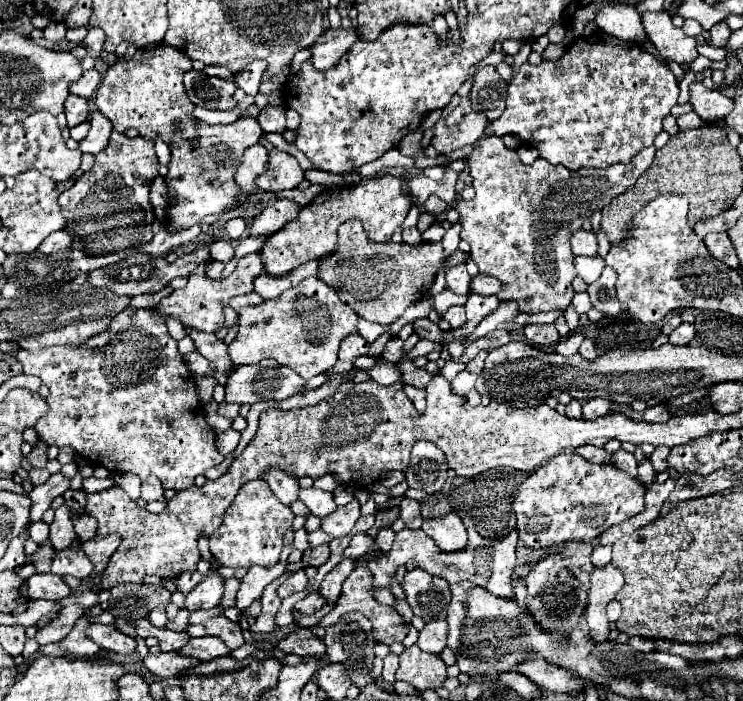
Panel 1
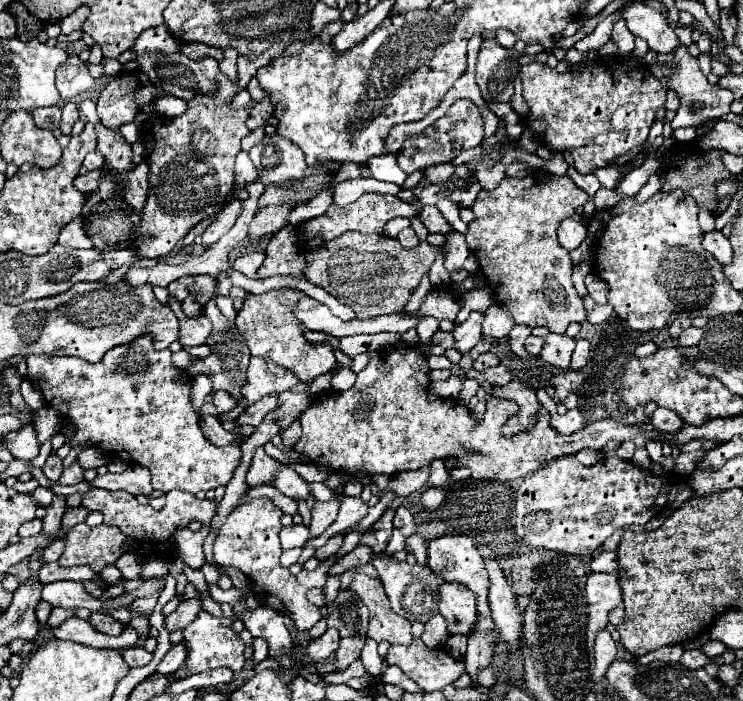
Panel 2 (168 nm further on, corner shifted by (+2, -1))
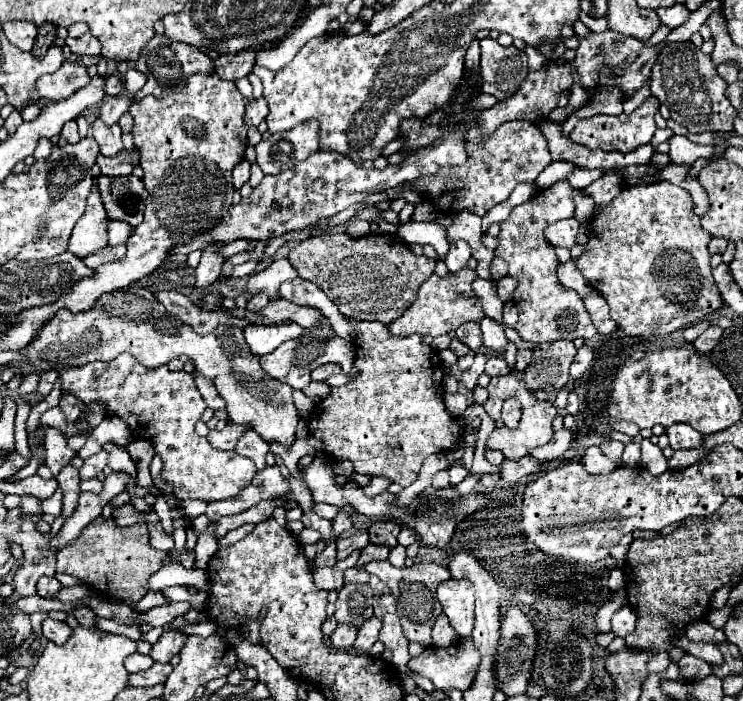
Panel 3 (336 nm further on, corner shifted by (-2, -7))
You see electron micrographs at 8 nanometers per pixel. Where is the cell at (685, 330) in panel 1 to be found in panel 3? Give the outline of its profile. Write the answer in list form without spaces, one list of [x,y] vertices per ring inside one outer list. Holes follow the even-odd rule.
[[[709,327],[707,331],[703,331],[703,333],[693,341],[693,349],[699,351],[699,353],[709,353],[709,351],[719,343],[721,333],[723,333],[721,327]]]

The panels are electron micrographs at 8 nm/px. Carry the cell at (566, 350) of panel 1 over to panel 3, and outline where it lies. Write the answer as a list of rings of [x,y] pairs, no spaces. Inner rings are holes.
[[[557,339],[541,343],[533,351],[533,361],[525,369],[525,381],[531,391],[561,389],[569,381],[569,365],[577,349],[573,341]]]

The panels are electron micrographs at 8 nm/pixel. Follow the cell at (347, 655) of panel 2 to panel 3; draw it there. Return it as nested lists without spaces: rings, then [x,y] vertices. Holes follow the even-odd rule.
[[[371,617],[369,621],[365,621],[365,625],[359,629],[357,639],[353,643],[353,649],[357,653],[367,653],[371,649],[371,645],[377,641],[379,637],[379,629],[381,629],[381,621],[377,621],[375,617]]]

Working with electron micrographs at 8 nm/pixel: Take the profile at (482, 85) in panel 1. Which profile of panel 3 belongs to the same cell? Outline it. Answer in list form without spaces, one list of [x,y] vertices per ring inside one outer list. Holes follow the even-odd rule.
[[[493,39],[481,41],[481,91],[497,97],[497,101],[509,99],[521,83],[527,79],[527,55],[517,47],[503,47]]]

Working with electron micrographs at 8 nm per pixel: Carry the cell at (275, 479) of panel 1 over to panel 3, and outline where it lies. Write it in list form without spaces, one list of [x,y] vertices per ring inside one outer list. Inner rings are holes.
[[[248,429],[245,432],[245,435],[237,441],[235,451],[239,455],[251,459],[257,465],[257,471],[263,471],[267,467],[265,455],[269,453],[269,445],[261,437],[257,437],[257,433],[254,430]]]

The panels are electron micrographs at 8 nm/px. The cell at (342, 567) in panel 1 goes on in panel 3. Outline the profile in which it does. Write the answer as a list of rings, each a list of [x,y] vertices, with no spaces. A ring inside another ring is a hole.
[[[367,545],[363,551],[361,551],[361,557],[357,561],[355,567],[363,567],[365,563],[369,561],[381,561],[381,559],[387,559],[389,557],[389,549],[387,547],[377,547],[377,545]]]

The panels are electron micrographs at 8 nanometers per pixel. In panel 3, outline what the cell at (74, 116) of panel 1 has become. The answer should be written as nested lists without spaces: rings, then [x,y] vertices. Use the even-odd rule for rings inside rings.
[[[67,121],[61,129],[61,137],[67,139],[67,143],[77,143],[81,137],[77,133],[77,123],[75,121]]]

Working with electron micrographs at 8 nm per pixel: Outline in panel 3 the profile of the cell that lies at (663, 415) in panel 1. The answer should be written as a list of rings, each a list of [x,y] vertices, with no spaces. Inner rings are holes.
[[[669,425],[667,429],[665,429],[665,433],[667,433],[667,437],[669,437],[669,445],[673,447],[673,449],[697,449],[697,447],[701,447],[701,439],[703,439],[703,435],[701,433],[697,433],[691,425]]]

